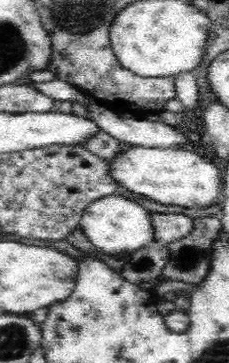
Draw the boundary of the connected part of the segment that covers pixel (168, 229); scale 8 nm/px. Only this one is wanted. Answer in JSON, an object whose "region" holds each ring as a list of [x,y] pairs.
{"region":[[[151,212],[150,221],[154,227],[154,241],[171,244],[193,231],[193,218],[183,213]]]}

